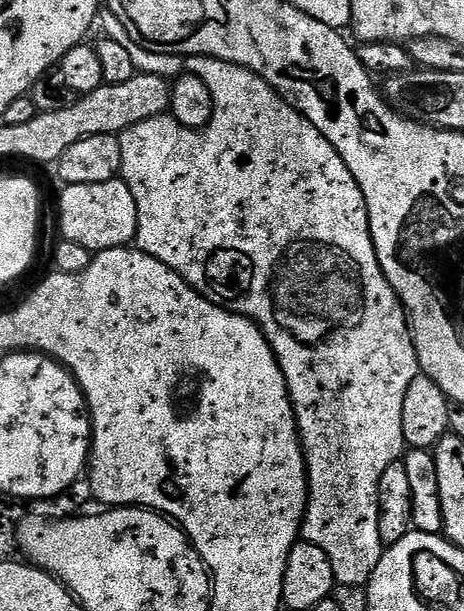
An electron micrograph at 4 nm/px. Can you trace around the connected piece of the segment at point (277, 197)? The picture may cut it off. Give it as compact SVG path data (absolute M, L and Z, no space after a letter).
M205 57L195 58L193 63L192 74L200 77L200 81L204 81L214 106L210 121L205 127L201 129L181 127L173 117L163 113L148 121L132 125L118 136L122 162L120 178L128 185L128 189L132 189L132 197L138 210L136 243L141 251L171 267L209 303L215 303L233 315L243 315L262 330L262 336L266 338L268 345L274 350L275 359L282 366L282 375L286 379L286 388L290 391L290 401L294 405L294 421L306 456L308 498L306 518L302 521L300 532L301 538L324 549L332 565L334 578L341 586L343 583L346 587L362 589L369 583L376 565L382 559L384 544L378 528L380 518L378 486L381 483L381 475L388 465L392 465L407 446L402 428L404 397L408 393L408 385L412 385L412 381L420 374L418 354L414 348L414 337L410 334L406 310L398 302L398 295L390 288L390 282L380 269L374 242L370 236L366 202L337 149L304 118L301 111L287 103L273 87L269 87L248 68Z

